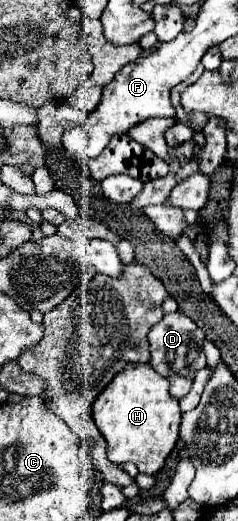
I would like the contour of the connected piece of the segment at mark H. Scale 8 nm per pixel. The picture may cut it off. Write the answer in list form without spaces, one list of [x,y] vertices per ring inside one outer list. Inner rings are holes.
[[[130,364],[118,374],[94,404],[94,420],[108,442],[108,460],[112,464],[134,462],[142,474],[162,470],[168,454],[174,450],[182,422],[178,400],[168,396],[168,384],[150,370],[148,364]]]

